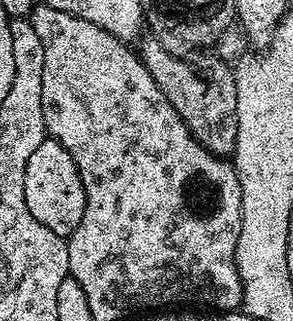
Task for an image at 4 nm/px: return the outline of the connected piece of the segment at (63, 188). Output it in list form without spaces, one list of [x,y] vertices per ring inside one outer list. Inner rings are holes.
[[[49,137],[28,157],[28,169],[24,169],[24,201],[28,201],[28,213],[40,221],[52,233],[69,237],[80,225],[80,217],[84,217],[84,185],[80,173],[76,169],[76,161],[72,161],[72,153],[64,149],[58,140]]]

